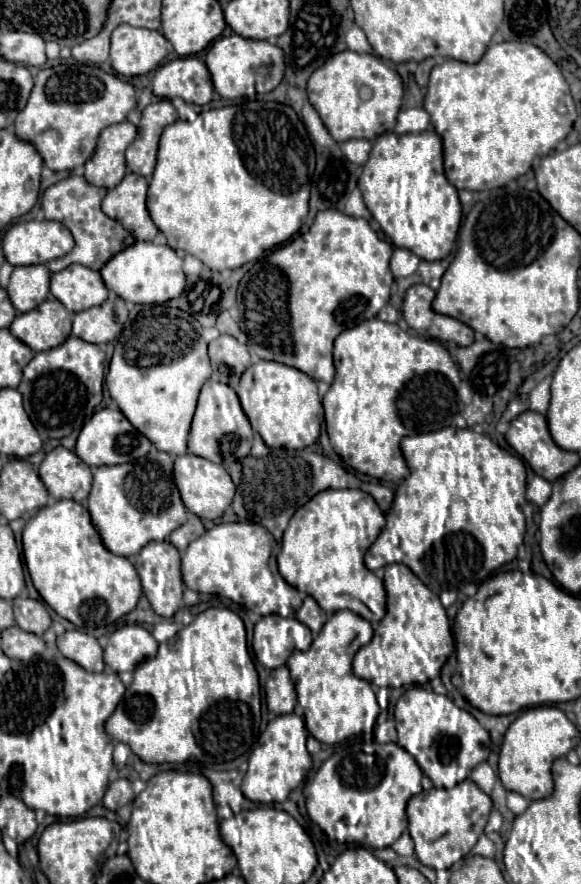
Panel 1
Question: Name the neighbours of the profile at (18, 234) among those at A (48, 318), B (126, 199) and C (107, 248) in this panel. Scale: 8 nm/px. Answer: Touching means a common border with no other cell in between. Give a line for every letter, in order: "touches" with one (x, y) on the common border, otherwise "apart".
A: apart
B: apart
C: touches (69, 232)

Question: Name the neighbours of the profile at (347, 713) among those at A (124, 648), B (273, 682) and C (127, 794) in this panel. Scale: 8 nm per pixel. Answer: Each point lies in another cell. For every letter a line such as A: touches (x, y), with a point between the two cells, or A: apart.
A: apart
B: touches (293, 684)
C: apart

